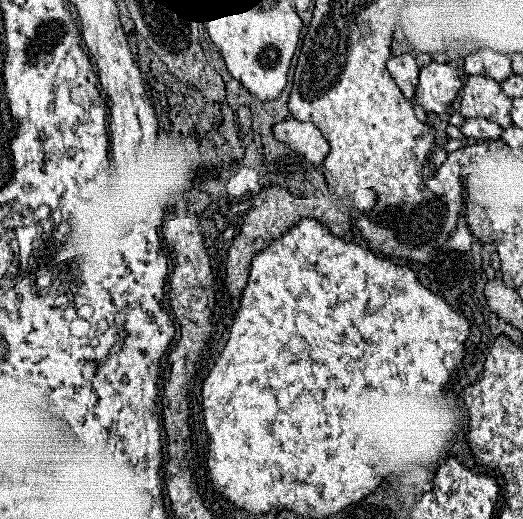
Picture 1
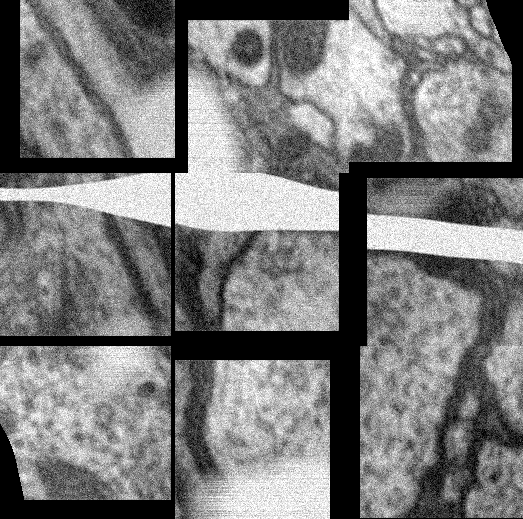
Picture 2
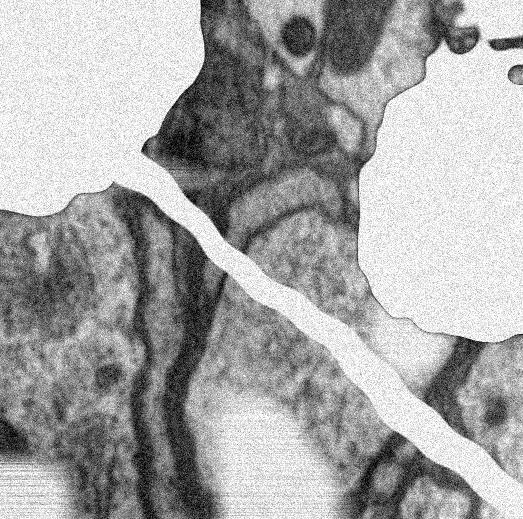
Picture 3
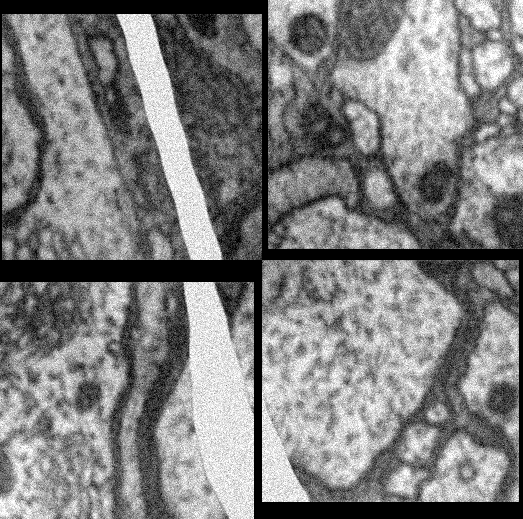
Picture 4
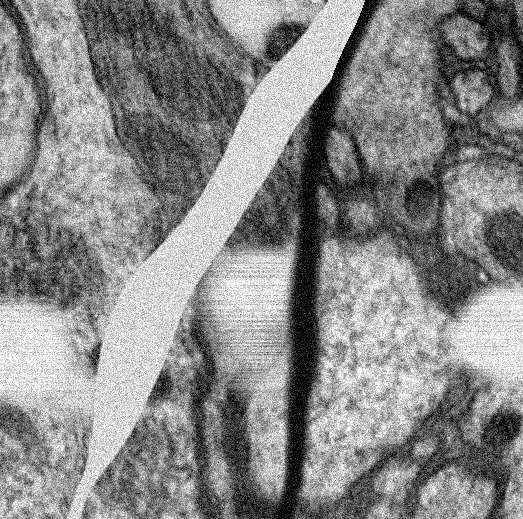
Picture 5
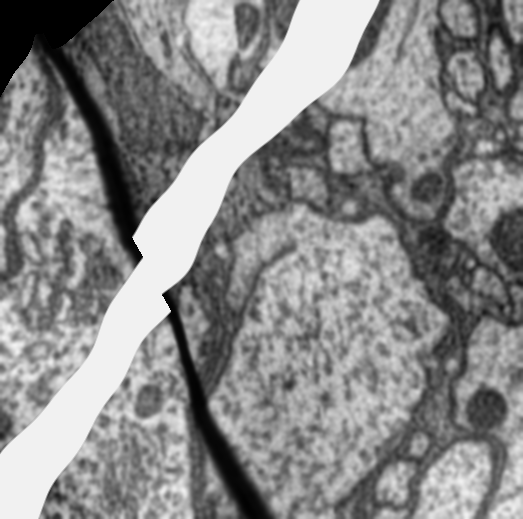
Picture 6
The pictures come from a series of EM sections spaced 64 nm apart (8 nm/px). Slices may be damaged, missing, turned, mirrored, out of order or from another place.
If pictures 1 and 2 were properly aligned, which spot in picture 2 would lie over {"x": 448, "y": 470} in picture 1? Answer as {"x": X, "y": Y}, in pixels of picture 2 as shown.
{"x": 487, "y": 454}

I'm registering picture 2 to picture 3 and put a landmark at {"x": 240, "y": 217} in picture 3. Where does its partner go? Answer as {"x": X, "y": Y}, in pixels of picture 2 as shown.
{"x": 211, "y": 250}

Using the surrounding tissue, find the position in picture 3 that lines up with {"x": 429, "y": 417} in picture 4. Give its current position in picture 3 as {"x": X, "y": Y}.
{"x": 395, "y": 459}

